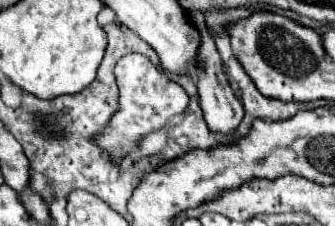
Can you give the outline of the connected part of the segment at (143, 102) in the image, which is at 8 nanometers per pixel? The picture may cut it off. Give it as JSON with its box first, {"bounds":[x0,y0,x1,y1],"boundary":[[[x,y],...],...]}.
{"bounds":[100,54,188,154],"boundary":[[[142,54],[124,56],[116,64],[114,72],[120,86],[120,108],[114,114],[108,130],[104,130],[100,136],[102,148],[108,148],[112,154],[126,150],[126,146],[136,146],[138,140],[150,130],[166,128],[168,120],[182,114],[188,106],[188,94],[184,88],[160,74],[160,70]]]}

